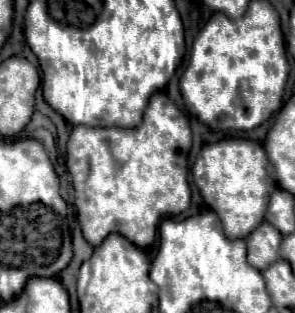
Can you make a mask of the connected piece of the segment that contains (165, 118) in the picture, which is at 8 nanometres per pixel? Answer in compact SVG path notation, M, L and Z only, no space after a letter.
M163 92L151 96L143 124L135 130L75 126L67 142L67 168L75 188L75 208L91 246L117 232L149 251L163 216L181 214L191 204L187 182L192 132L187 116Z

